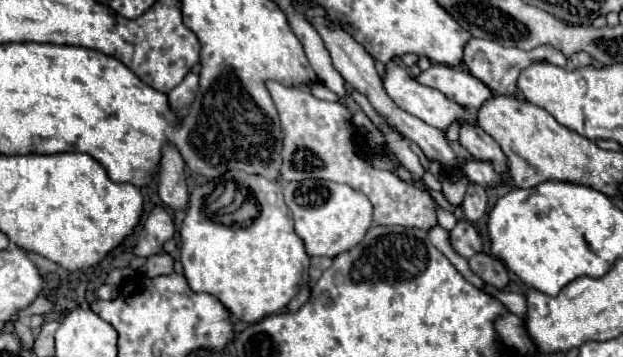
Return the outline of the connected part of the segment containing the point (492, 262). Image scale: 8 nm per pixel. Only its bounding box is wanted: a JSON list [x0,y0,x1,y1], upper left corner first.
[469,253,509,289]

